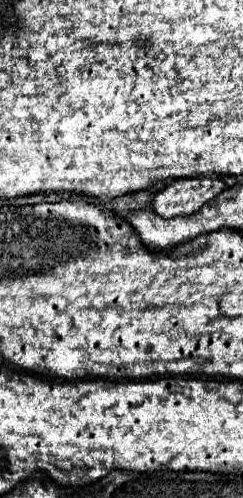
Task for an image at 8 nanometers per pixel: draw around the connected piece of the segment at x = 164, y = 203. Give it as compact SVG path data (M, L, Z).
M209 177L175 179L165 185L153 197L153 209L157 215L169 219L177 215L193 215L201 203L211 201L225 189L223 181Z

